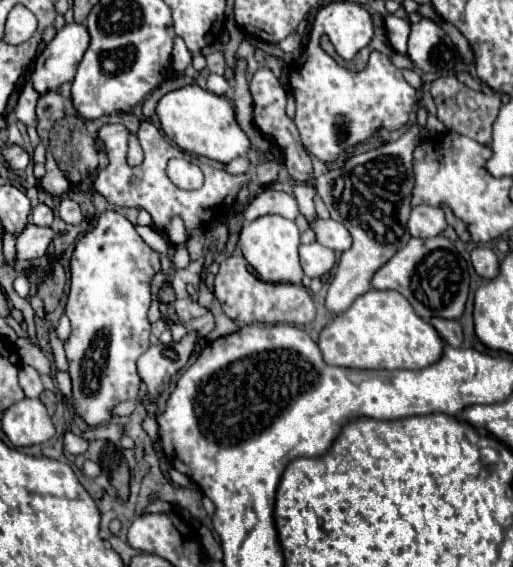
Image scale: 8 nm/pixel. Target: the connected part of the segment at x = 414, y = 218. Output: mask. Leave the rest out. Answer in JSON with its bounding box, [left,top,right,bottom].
[408,205,448,239]

